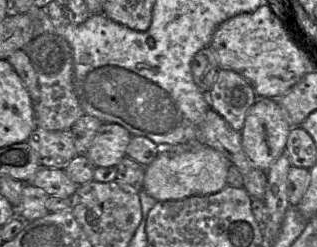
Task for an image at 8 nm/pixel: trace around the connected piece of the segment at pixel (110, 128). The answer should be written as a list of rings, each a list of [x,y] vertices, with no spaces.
[[[103,123],[86,155],[95,167],[116,166],[126,156],[132,134],[116,123]]]

